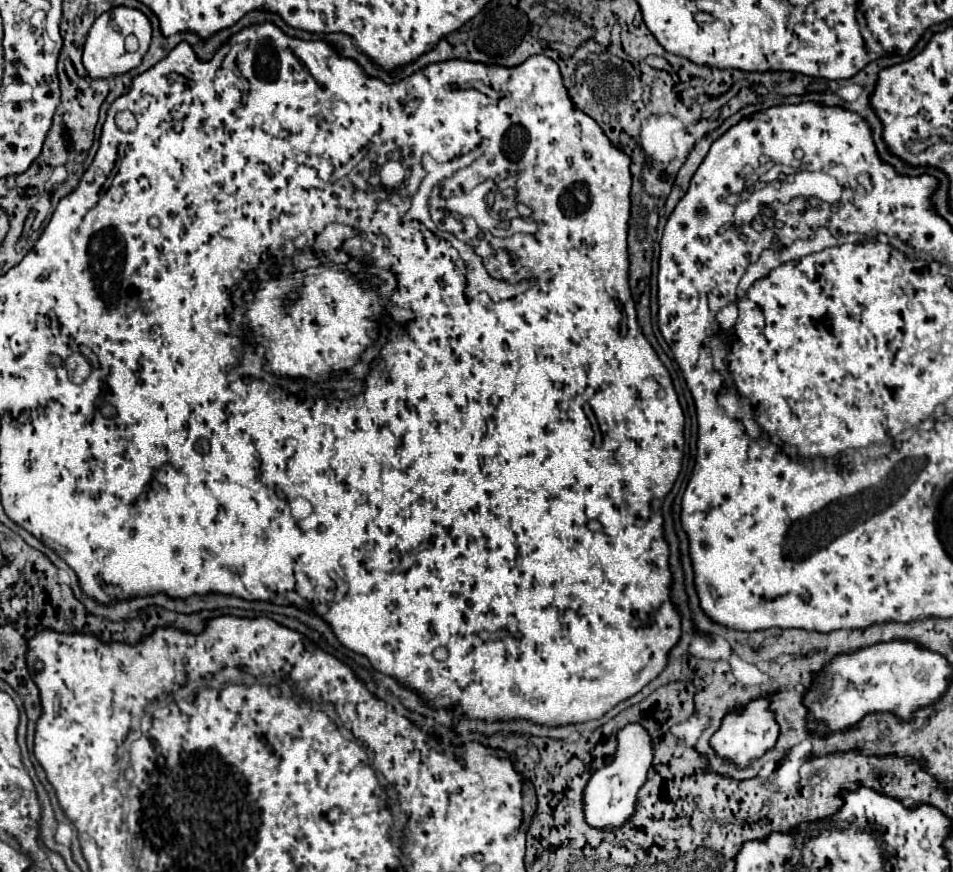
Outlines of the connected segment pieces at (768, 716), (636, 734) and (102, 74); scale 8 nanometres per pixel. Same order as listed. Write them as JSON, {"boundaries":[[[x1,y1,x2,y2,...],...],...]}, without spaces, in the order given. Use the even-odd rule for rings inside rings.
{"boundaries":[[[757,696,749,700,745,706,727,712,721,720,719,730,709,740,711,748,715,750,715,756,735,764,737,768,745,768,755,758,761,758,767,750,773,750,779,738,779,724,775,720,775,712,769,706,771,706,769,696]],[[639,724,625,726,617,738,619,746,615,760,609,766,597,770,585,788,585,818,587,822,591,822,591,826,605,830,615,830,623,826,627,818,631,818,635,810,635,796,643,786,643,782,647,780,647,770,651,768,653,762,651,738,647,730,643,730,643,726]],[[115,6,107,12,103,12,95,24,91,26,89,34,87,34,87,42,85,42,85,50,83,50,83,64,89,72,91,78,109,78,109,76,119,76,125,74,133,68,137,68,143,60,143,54,147,52,151,44,151,22,147,20,147,16,141,10,135,8,127,8,127,6],[135,34,139,38,139,50,129,54,123,46,125,36]]]}

